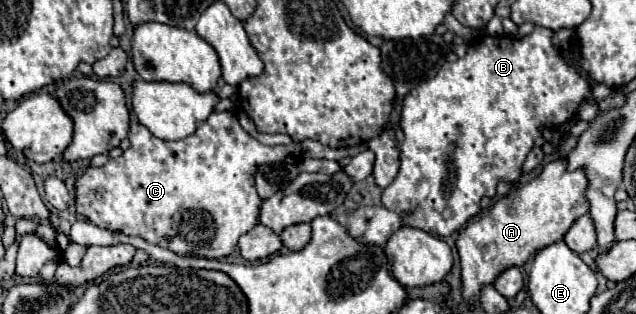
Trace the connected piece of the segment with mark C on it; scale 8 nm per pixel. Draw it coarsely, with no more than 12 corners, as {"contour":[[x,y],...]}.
{"contour":[[234,112],[76,176],[98,228],[224,258],[258,224],[260,144]]}

